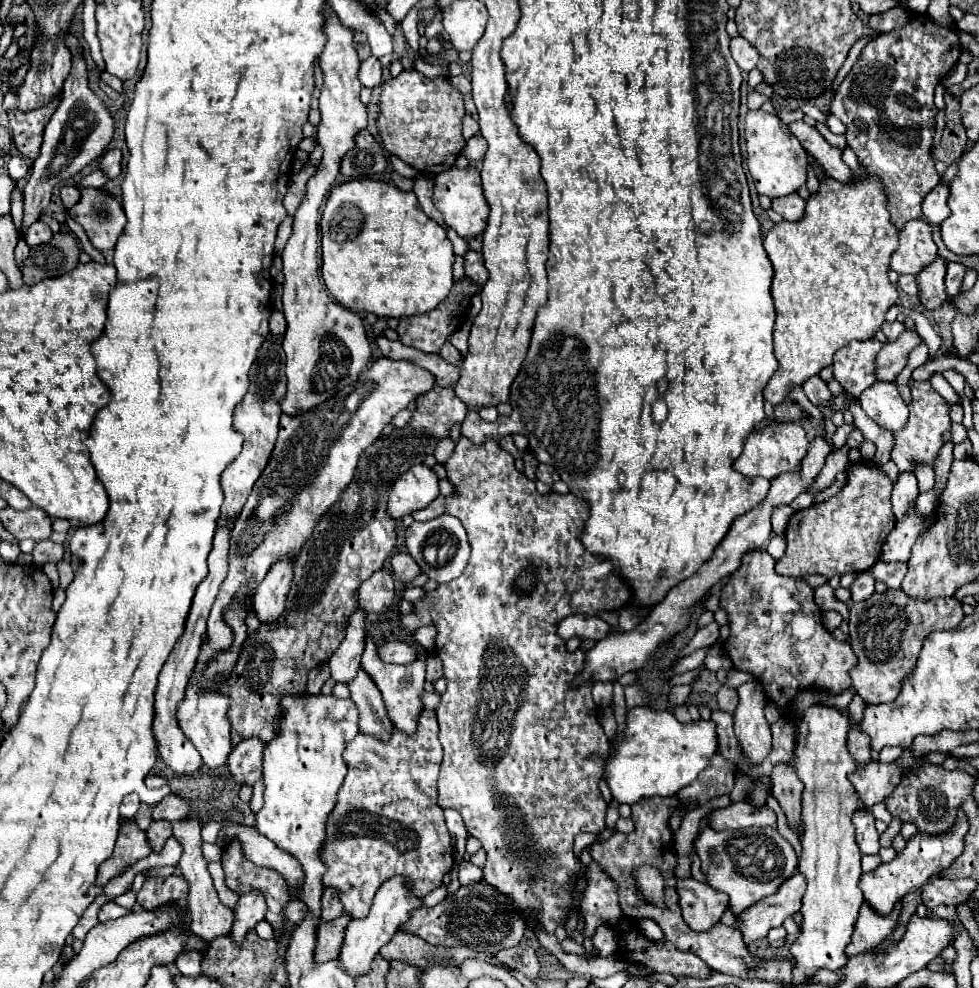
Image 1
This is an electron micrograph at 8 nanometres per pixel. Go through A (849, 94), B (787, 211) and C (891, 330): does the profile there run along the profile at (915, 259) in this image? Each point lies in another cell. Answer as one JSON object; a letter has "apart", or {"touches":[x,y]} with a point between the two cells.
{"A":{"touches":[908,221]},"B":"apart","C":"apart"}

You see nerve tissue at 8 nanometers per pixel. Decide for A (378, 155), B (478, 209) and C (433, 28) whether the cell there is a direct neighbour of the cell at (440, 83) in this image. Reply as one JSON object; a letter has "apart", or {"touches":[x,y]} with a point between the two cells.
{"A":{"touches":[383,149]},"B":{"touches":[444,170]},"C":"apart"}

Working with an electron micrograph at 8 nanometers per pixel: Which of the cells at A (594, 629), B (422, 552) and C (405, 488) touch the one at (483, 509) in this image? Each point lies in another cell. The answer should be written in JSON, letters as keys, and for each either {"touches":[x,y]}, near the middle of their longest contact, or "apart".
{"A":{"touches":[567,616]},"B":{"touches":[466,538]},"C":{"touches":[425,506]}}

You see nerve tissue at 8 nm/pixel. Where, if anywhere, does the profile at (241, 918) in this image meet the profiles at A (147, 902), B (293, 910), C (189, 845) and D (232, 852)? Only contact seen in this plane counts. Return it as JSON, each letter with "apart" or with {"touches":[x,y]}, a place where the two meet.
{"A":"apart","B":"apart","C":{"touches":[232,921]},"D":{"touches":[262,896]}}

